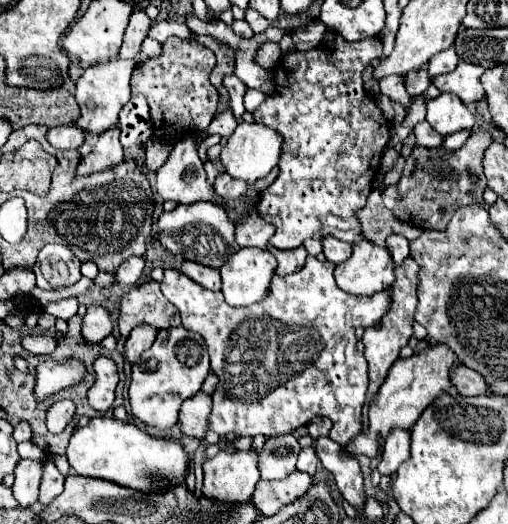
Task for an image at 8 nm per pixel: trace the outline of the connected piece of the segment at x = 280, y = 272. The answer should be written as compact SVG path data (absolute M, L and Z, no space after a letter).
M267 246L267 250L275 256L277 260L277 268L275 268L275 274L277 276L287 276L287 274L293 274L295 270L303 268L303 262L307 258L307 250L301 246L301 248L295 248L295 250L279 250L275 246Z

